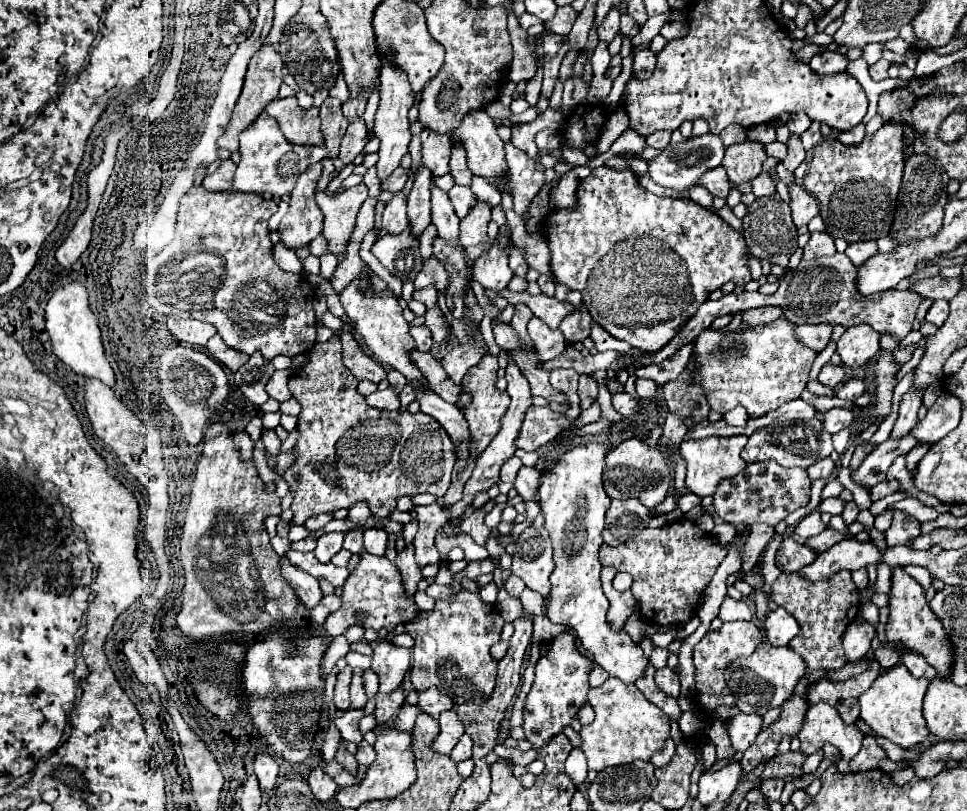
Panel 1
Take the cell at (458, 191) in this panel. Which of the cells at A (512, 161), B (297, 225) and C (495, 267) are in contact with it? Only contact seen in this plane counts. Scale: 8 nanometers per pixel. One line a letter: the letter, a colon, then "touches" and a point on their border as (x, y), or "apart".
A: apart
B: apart
C: apart

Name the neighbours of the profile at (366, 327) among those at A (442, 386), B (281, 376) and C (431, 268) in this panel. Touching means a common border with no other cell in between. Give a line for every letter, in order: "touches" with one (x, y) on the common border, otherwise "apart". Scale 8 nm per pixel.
A: touches (416, 367)
B: apart
C: apart

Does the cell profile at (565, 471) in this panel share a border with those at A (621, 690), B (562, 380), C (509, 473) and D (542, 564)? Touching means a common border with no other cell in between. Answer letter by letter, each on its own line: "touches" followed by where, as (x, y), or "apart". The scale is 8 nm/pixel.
A: touches (621, 679)
B: apart
C: apart
D: touches (552, 558)

